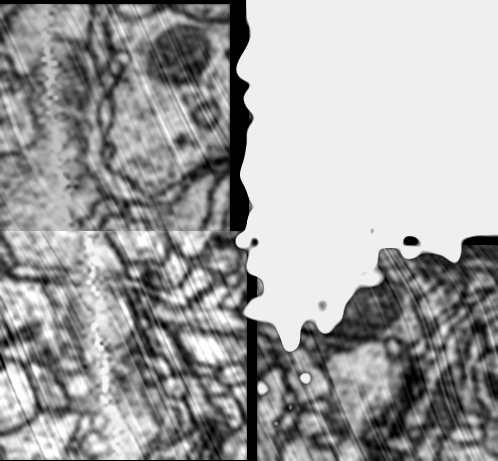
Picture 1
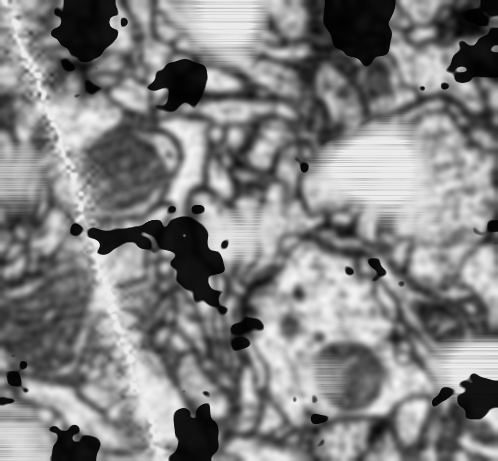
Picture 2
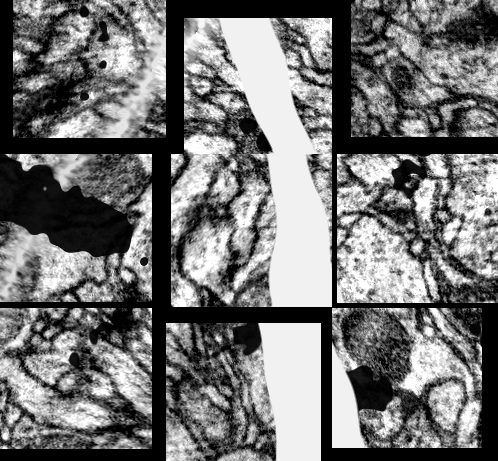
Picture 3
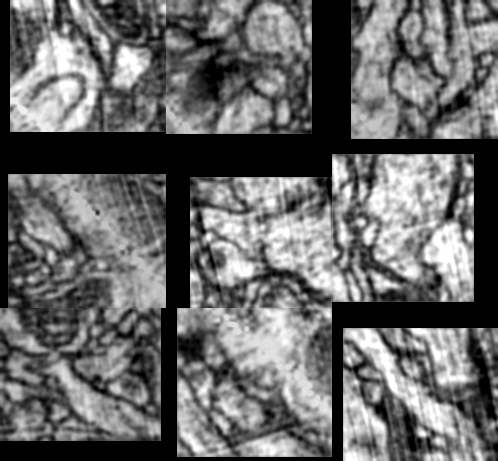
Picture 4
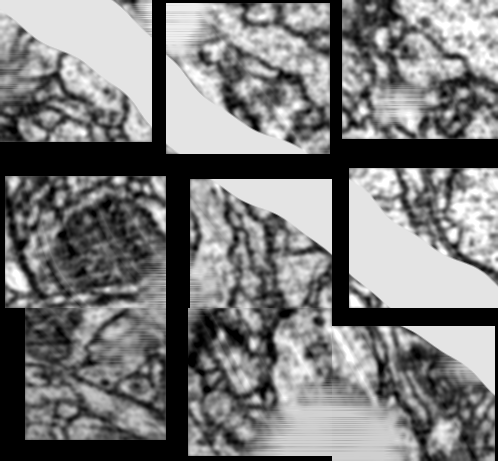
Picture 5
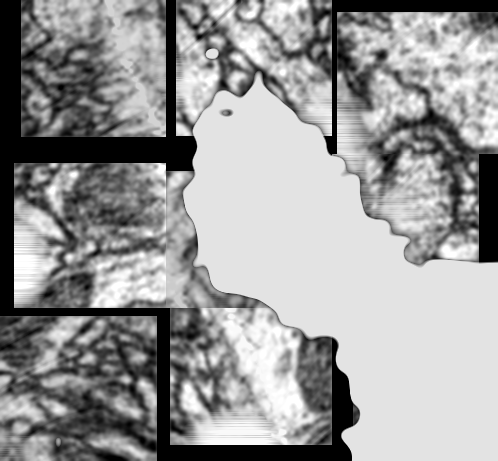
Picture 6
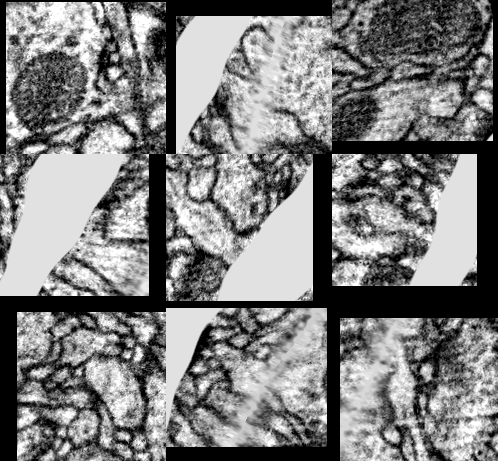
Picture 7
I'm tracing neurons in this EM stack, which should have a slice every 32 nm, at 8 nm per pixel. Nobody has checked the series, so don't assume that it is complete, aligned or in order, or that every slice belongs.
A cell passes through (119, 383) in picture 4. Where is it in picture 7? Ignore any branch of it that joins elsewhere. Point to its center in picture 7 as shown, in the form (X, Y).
(412, 200)

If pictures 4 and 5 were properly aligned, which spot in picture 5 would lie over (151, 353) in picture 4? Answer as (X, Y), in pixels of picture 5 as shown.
(159, 360)

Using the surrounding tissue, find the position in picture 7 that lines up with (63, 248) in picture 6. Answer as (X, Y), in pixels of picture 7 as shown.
(353, 75)

